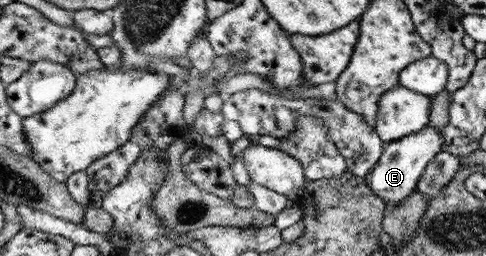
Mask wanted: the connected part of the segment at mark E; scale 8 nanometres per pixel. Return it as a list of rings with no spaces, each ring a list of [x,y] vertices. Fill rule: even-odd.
[[[426,126],[413,135],[389,142],[386,144],[381,158],[375,163],[375,167],[371,169],[369,175],[366,175],[367,184],[375,194],[385,200],[387,210],[393,209],[393,206],[401,203],[417,189],[422,173],[426,171],[431,161],[442,153],[443,147],[444,135],[441,130],[437,130],[433,126]]]

